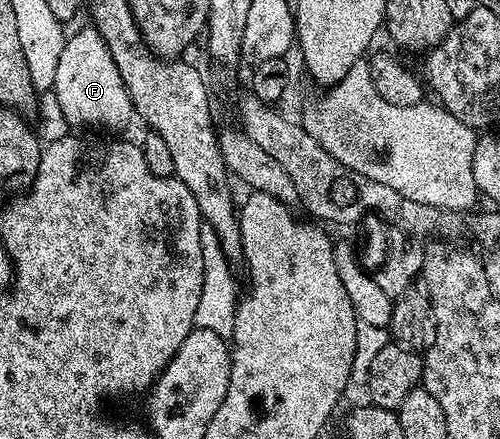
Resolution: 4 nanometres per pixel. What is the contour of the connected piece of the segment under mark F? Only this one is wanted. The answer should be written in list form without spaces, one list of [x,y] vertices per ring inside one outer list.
[[[94,27],[87,28],[78,30],[73,37],[71,34],[62,47],[62,55],[58,59],[58,75],[54,75],[58,107],[62,107],[62,115],[68,120],[69,126],[124,129],[128,120],[134,117],[126,83],[122,83],[122,75],[118,75],[118,67],[114,67],[114,59],[110,59],[110,51],[100,32]]]

